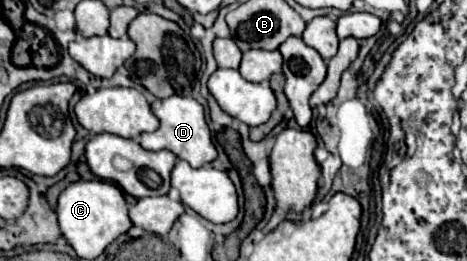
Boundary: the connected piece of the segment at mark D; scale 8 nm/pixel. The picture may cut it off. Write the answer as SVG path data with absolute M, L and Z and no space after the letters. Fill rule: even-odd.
M172 95L168 99L156 101L152 105L152 113L158 117L160 127L154 133L142 133L140 135L138 143L142 145L142 149L146 149L146 151L168 149L176 157L188 161L192 167L204 167L218 157L218 151L212 143L212 135L210 135L210 129L208 129L208 123L206 123L204 107L196 99Z

